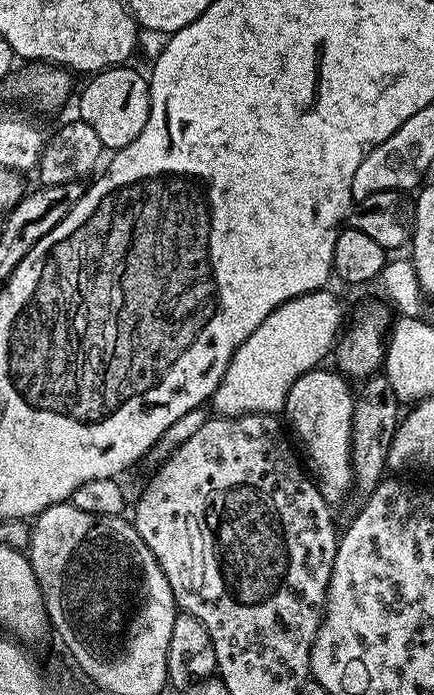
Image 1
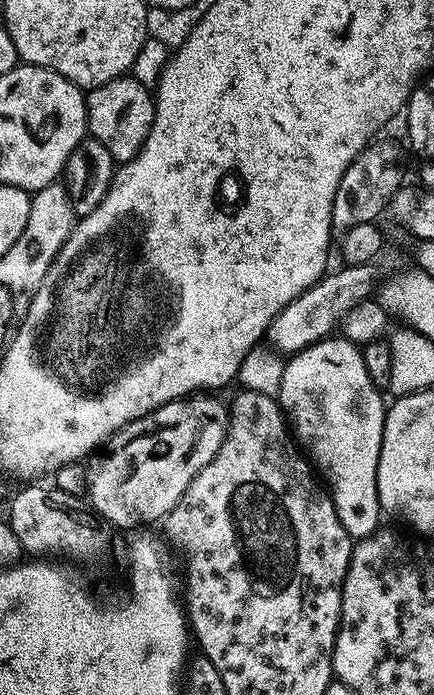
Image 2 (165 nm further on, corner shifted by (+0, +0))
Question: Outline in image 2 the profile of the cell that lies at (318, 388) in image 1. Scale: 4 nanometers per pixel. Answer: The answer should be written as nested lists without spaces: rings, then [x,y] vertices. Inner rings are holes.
[[[347,338],[332,339],[309,344],[285,363],[278,403],[299,447],[326,481],[338,522],[342,522],[349,536],[359,538],[377,531],[381,523],[376,471],[386,400],[384,404],[381,389],[373,386],[370,374],[366,374],[363,351]]]

